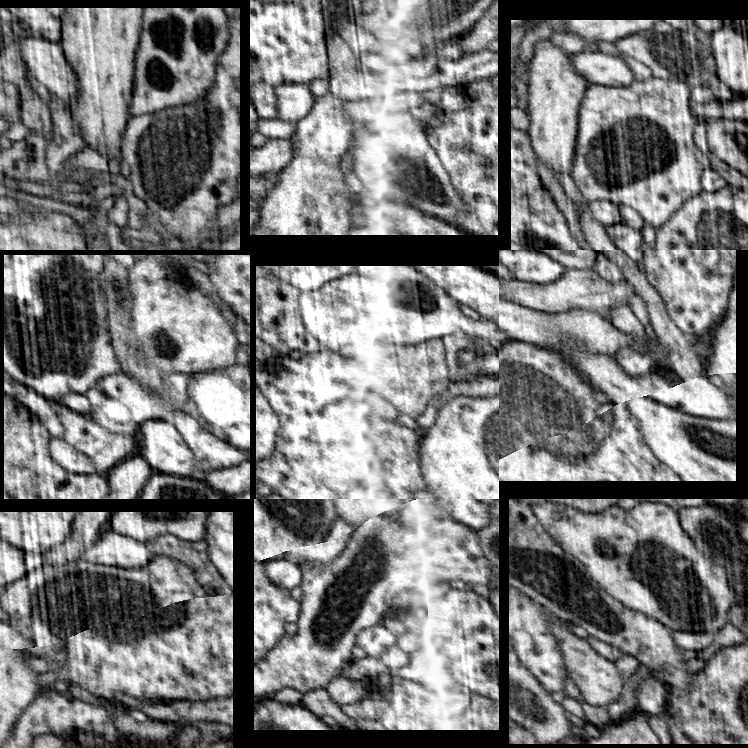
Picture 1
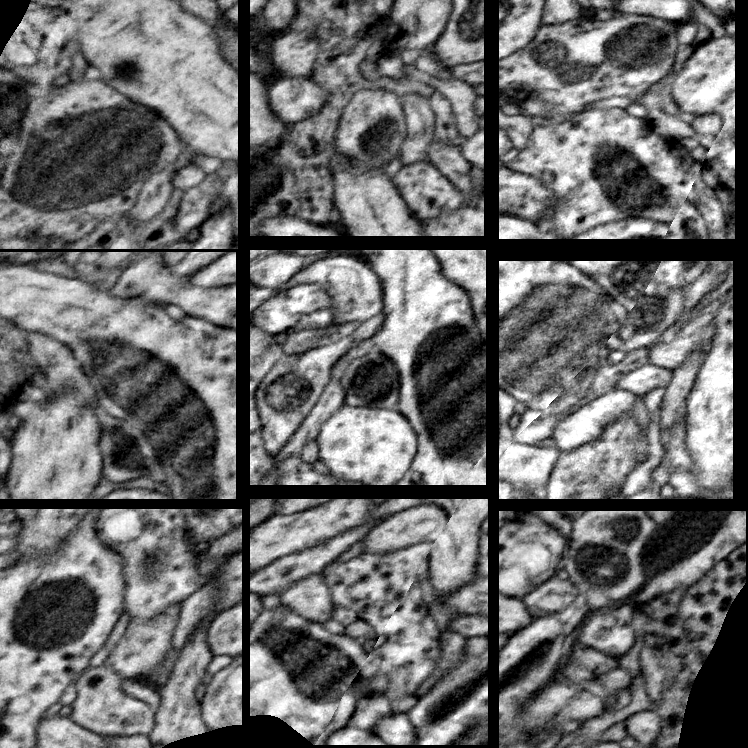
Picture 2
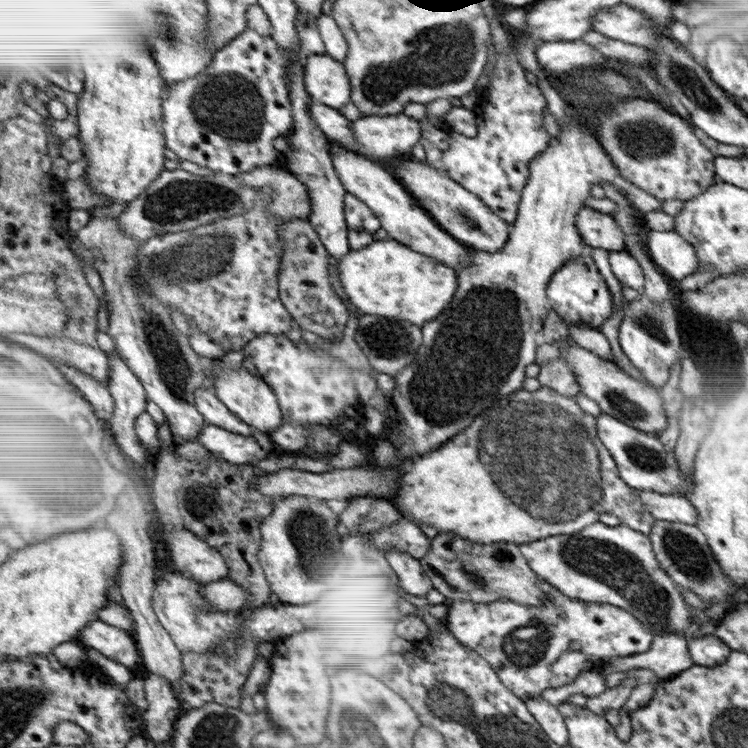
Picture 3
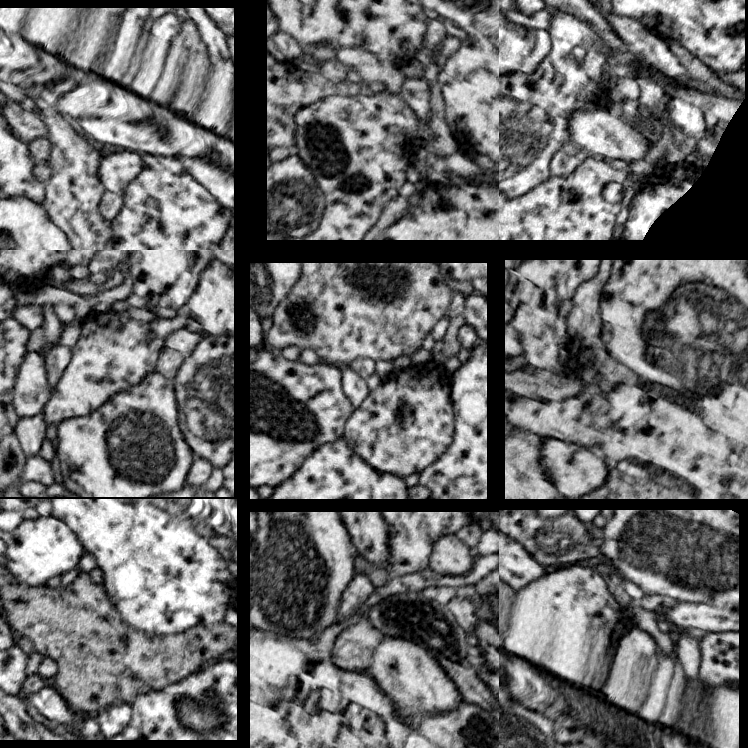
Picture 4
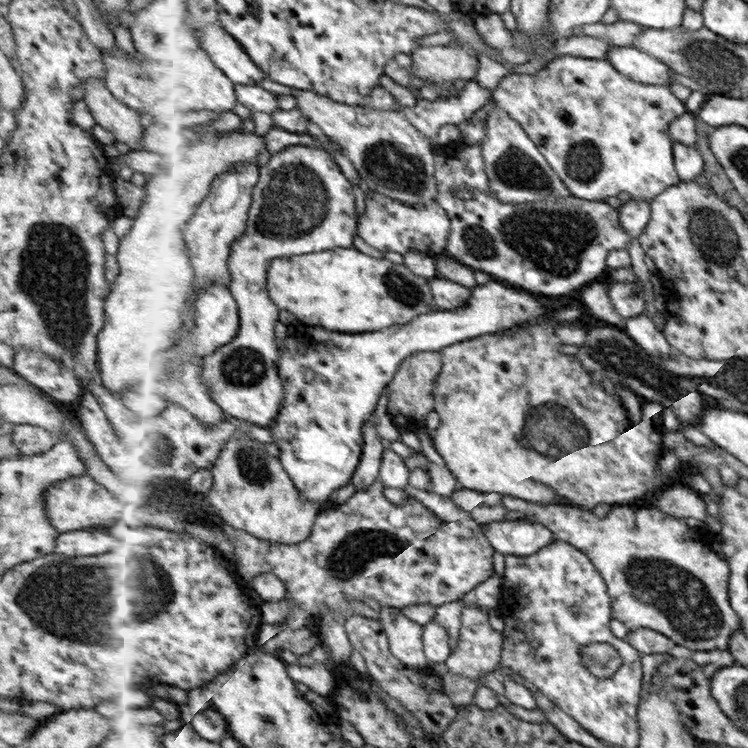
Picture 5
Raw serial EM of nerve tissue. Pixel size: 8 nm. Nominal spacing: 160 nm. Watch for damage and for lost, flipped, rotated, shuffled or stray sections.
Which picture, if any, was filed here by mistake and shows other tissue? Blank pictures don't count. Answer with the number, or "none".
4

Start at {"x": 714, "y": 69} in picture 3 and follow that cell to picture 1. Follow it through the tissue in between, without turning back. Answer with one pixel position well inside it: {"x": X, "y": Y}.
{"x": 738, "y": 67}

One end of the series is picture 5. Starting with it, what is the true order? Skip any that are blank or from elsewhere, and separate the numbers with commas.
5, 1, 3, 2

